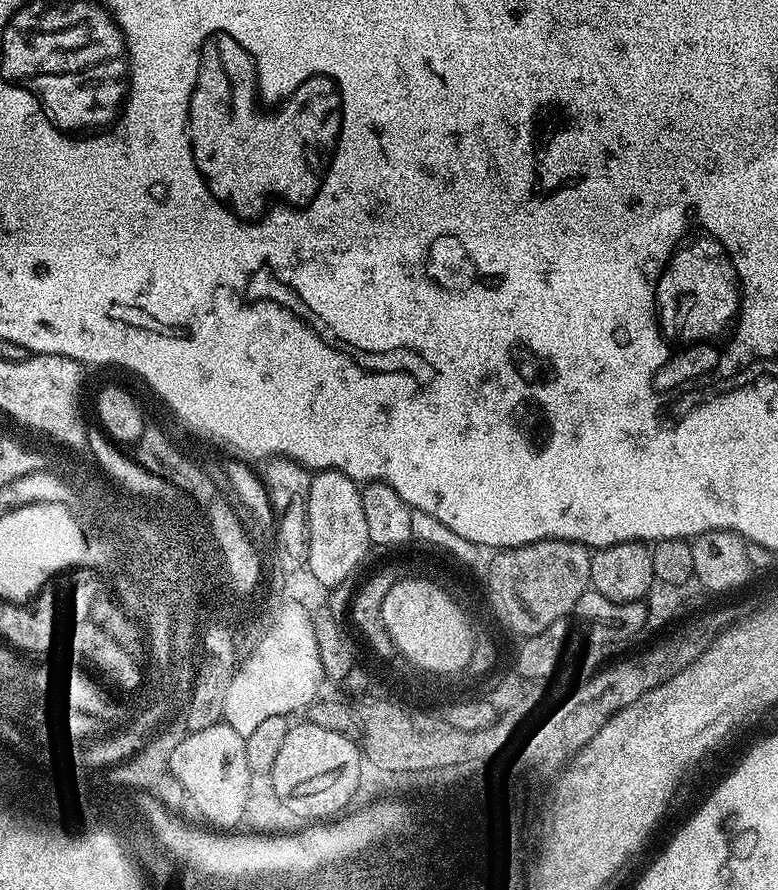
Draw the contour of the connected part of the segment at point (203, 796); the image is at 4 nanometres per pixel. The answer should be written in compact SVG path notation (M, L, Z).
M225 722L205 724L196 729L197 732L182 736L171 759L171 769L181 772L178 782L187 782L188 791L200 800L200 808L204 808L212 820L220 820L220 830L232 830L232 820L236 820L240 808L244 808L241 793L254 778L248 760L247 739Z

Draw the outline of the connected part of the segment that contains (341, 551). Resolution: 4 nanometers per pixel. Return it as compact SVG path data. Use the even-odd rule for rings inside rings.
M331 470L317 471L310 482L306 568L312 571L313 578L324 588L338 587L370 551L361 491L357 481Z

